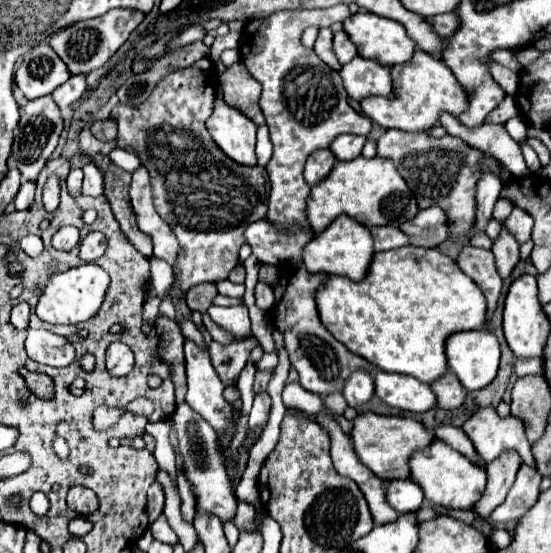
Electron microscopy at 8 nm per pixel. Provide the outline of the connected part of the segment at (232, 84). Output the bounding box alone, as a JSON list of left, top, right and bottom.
[219,62,265,126]

